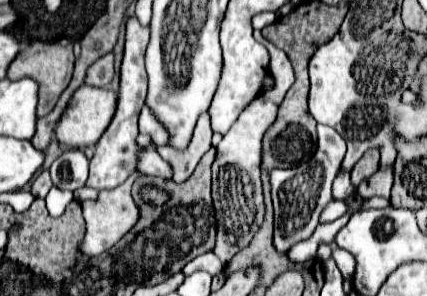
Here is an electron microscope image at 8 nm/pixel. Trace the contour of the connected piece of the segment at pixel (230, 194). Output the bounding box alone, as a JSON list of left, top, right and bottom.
[213,31,295,265]

